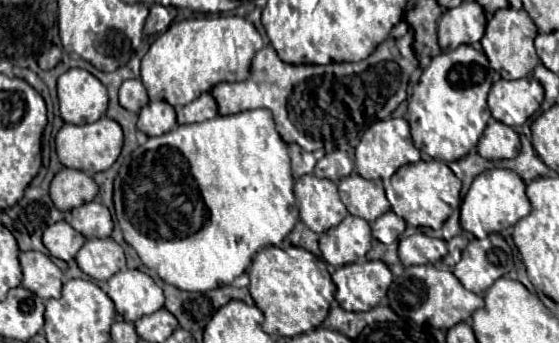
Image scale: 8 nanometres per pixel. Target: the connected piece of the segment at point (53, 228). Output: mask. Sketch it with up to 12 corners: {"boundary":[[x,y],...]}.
{"boundary":[[67,221],[49,225],[43,245],[51,257],[69,261],[85,237]]}

